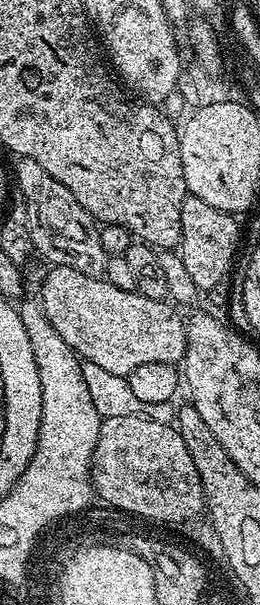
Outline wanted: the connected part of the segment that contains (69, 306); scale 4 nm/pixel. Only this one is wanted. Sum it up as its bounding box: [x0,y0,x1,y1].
[42,266,186,377]

